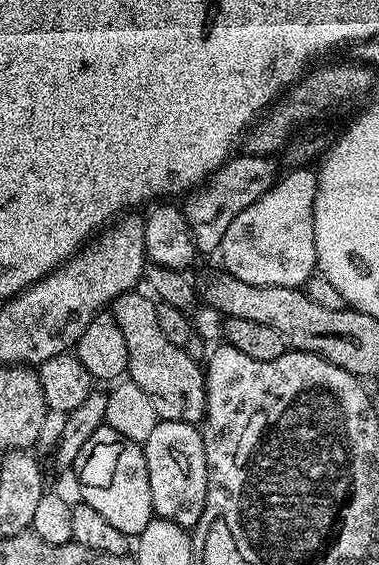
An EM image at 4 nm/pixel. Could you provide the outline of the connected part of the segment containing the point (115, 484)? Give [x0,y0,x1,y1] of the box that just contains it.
[74,425,155,537]

